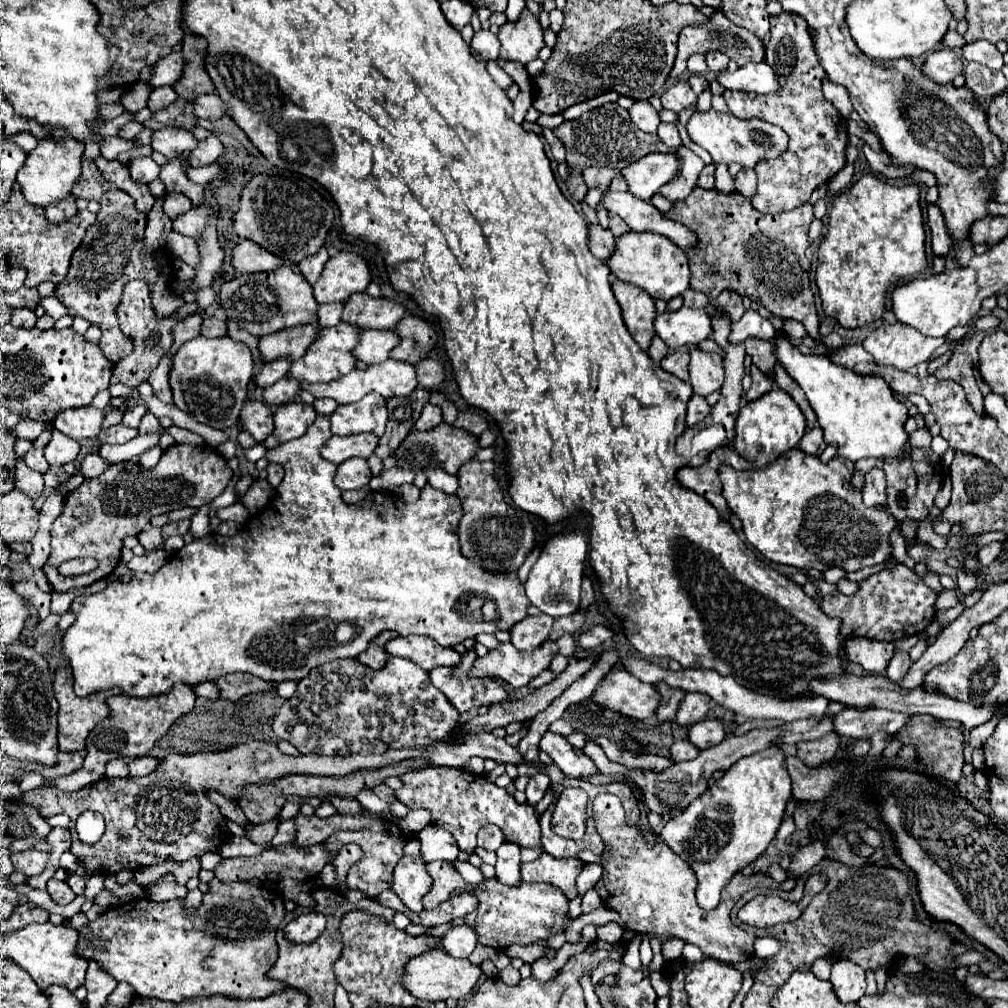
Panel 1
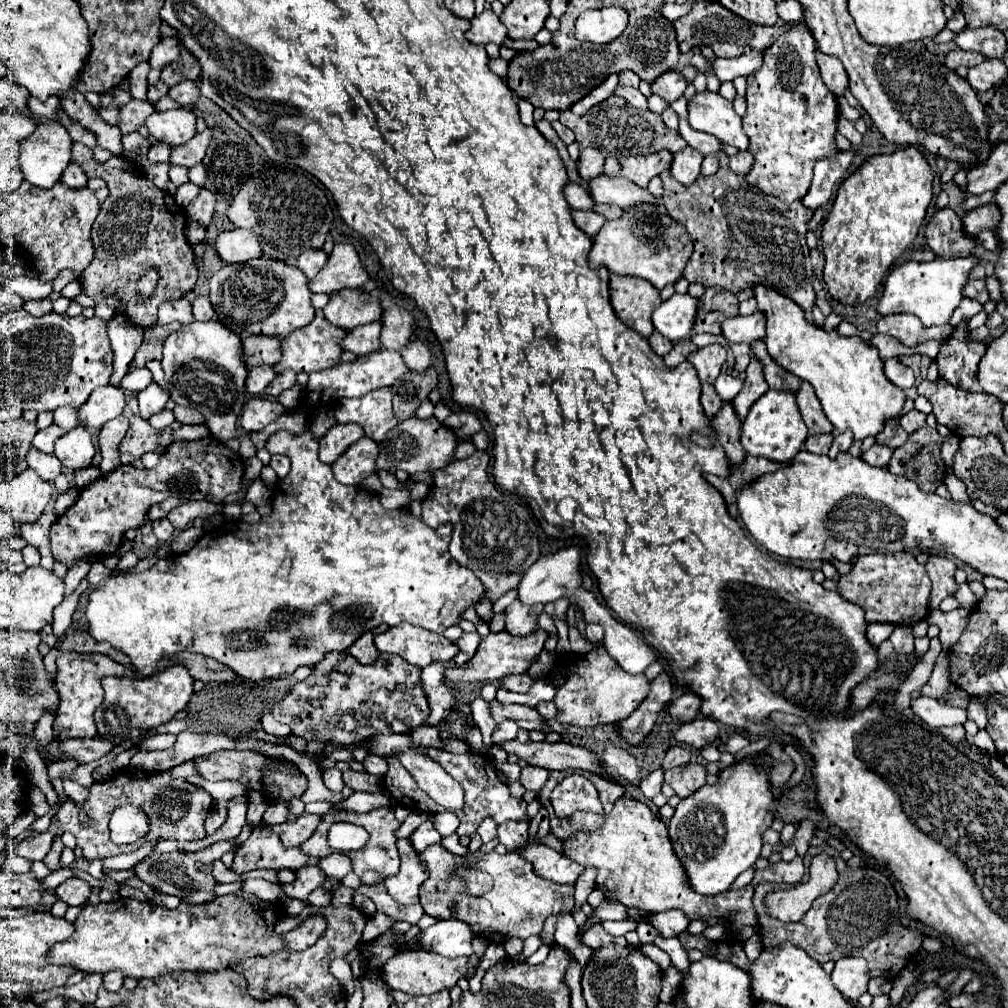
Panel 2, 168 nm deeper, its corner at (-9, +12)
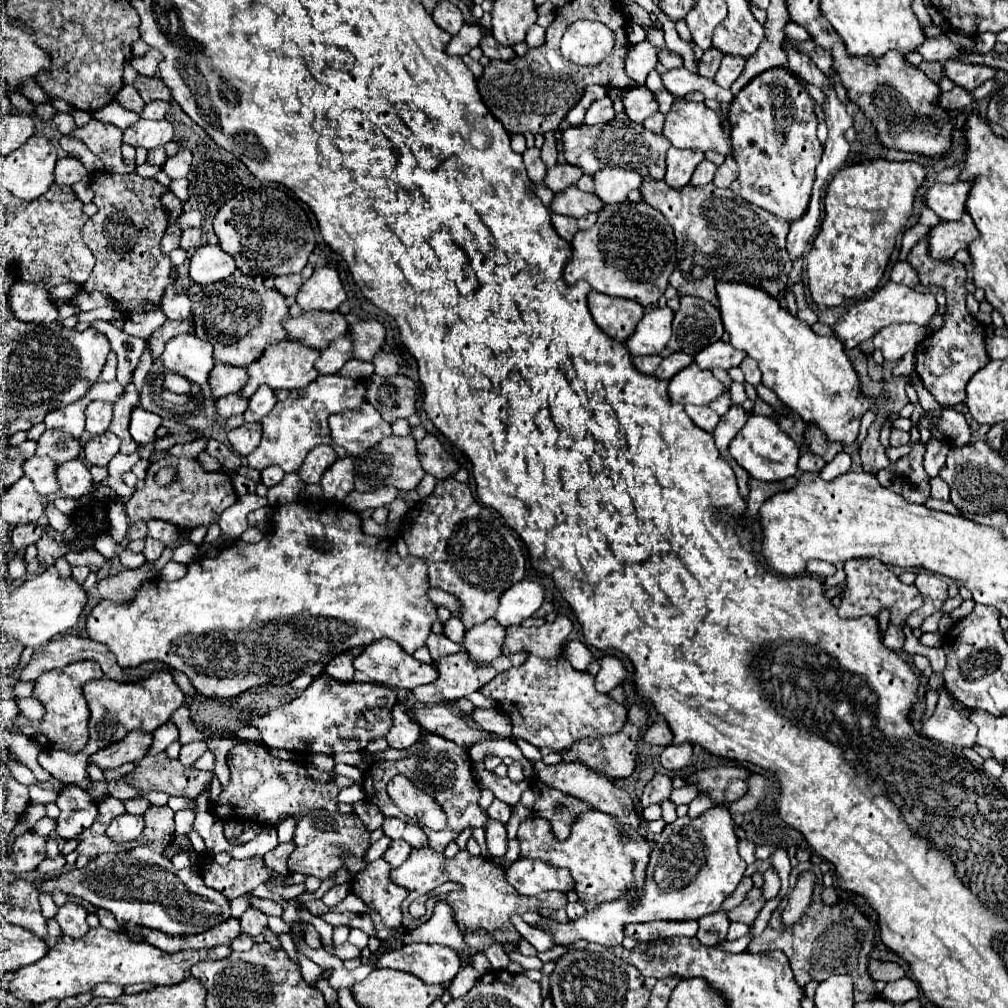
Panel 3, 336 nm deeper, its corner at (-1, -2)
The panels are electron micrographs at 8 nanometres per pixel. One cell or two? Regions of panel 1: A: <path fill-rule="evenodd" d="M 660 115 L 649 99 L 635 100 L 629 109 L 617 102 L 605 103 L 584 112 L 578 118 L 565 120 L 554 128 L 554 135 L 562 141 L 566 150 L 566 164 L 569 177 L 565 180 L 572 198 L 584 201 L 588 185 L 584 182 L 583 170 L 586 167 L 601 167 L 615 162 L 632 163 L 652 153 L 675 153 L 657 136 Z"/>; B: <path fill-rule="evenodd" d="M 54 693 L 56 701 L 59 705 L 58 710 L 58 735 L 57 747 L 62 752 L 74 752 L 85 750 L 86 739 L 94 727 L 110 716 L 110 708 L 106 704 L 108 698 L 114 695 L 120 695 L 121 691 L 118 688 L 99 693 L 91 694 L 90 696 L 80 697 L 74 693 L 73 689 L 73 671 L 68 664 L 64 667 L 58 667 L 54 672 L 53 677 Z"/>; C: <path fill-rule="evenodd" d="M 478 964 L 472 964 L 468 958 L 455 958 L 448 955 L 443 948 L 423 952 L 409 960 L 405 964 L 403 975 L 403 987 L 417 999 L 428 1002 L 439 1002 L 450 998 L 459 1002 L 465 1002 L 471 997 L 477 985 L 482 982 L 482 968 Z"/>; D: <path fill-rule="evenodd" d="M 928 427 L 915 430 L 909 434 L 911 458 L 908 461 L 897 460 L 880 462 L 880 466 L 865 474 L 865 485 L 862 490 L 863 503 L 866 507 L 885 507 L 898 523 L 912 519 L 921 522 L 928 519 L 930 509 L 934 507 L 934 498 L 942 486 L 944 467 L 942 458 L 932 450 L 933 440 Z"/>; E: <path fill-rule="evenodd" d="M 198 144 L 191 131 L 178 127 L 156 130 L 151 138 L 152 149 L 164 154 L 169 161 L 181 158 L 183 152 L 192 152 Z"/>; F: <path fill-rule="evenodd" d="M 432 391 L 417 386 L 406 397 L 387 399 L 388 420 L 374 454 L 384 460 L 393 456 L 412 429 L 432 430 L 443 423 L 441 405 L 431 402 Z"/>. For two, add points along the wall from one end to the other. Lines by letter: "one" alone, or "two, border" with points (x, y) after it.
A: two, border (628, 109), (629, 117), (642, 131), (656, 134)
B: one
C: one
D: two, border (881, 466), (886, 481), (886, 507)
E: one
F: two, border (430, 402), (421, 410), (415, 421), (415, 428)

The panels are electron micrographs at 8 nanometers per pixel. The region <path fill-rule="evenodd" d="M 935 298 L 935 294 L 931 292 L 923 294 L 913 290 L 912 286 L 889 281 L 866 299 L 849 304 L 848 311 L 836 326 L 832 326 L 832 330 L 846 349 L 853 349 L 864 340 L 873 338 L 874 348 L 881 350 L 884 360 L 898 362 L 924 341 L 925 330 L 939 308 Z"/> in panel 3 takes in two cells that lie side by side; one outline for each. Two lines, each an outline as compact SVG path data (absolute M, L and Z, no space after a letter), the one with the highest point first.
M889 281L885 286L869 294L866 299L849 304L848 311L836 326L832 326L832 330L838 335L846 349L857 347L864 340L872 338L879 330L896 323L914 323L926 330L939 308L935 298L935 294L931 292L923 294L923 292L913 290L912 286Z
M896 323L873 335L874 348L881 350L884 360L901 361L907 352L915 351L924 341L925 330L914 323Z

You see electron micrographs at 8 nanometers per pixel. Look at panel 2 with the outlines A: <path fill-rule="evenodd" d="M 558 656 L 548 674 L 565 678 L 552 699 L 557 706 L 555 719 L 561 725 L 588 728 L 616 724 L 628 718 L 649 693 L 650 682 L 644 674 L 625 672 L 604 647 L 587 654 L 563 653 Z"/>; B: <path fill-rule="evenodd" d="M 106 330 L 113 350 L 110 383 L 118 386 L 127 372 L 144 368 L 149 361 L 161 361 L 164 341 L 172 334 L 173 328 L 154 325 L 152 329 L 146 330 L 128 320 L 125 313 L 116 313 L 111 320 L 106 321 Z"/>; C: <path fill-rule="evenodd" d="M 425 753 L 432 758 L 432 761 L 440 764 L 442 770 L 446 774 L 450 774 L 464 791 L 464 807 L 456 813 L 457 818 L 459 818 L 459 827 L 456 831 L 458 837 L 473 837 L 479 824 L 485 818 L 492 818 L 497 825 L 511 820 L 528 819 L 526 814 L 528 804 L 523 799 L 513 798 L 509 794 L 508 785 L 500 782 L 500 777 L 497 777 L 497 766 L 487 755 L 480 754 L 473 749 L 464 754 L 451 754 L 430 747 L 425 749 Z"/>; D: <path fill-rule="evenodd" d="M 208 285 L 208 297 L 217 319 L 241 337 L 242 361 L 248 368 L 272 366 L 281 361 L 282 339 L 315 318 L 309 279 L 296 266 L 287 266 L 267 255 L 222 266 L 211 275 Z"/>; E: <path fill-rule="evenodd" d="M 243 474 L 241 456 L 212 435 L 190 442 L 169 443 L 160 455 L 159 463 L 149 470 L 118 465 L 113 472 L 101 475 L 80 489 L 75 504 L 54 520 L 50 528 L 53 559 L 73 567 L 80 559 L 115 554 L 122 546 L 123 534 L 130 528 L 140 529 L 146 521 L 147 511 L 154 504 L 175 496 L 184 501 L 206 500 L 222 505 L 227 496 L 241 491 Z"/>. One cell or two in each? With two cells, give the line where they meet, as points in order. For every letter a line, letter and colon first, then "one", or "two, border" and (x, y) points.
A: one
B: two, border (146, 330), (143, 333), (141, 344), (136, 349), (135, 356), (130, 362), (130, 370)
C: one
D: two, border (241, 337), (262, 334), (281, 339)
E: one

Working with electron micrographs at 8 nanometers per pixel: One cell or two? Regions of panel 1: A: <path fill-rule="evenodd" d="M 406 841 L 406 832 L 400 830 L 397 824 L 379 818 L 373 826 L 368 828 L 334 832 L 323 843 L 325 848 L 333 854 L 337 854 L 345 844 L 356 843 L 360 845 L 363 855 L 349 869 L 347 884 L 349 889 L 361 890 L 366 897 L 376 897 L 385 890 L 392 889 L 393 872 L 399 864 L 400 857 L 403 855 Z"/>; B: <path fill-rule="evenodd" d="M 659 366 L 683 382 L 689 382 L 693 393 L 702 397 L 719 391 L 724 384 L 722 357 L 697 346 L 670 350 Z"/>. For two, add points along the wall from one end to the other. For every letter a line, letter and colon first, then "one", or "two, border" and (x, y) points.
A: one
B: two, border (689, 348), (688, 365), (689, 381)

